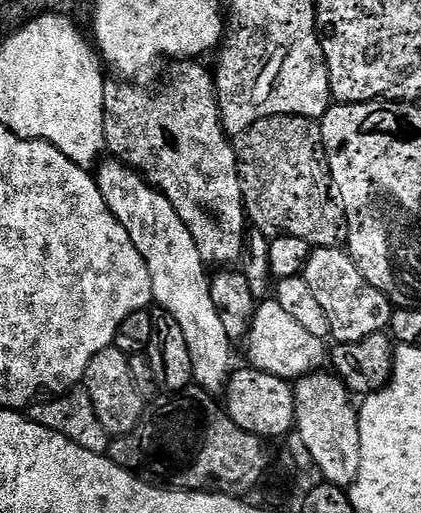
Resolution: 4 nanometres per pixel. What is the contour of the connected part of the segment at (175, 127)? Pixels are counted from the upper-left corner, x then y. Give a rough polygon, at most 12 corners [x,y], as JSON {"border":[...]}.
{"border":[[215,79],[108,80],[106,152],[173,203],[208,266],[242,258]]}

